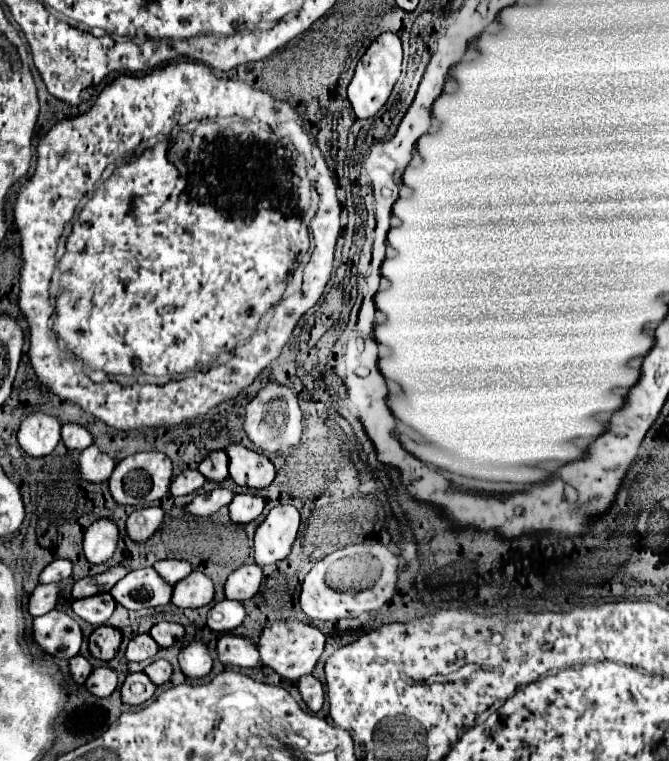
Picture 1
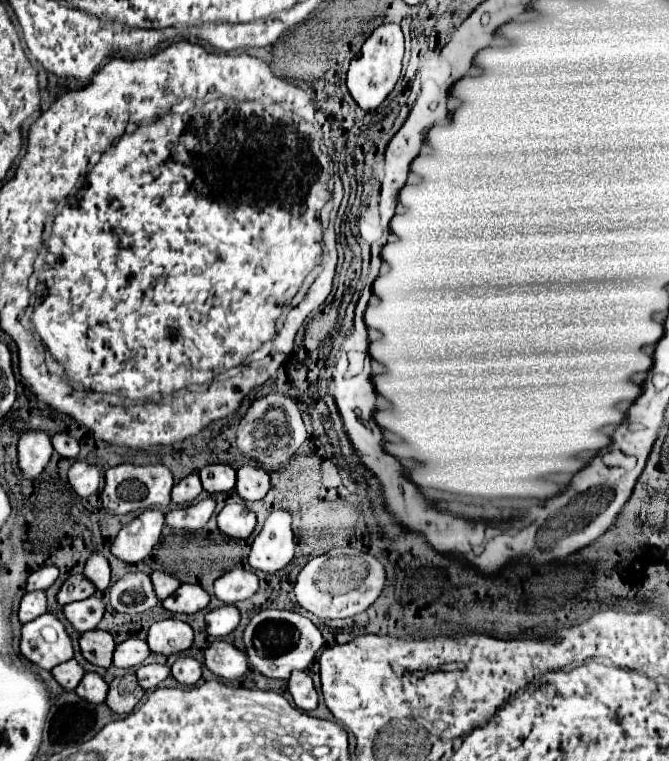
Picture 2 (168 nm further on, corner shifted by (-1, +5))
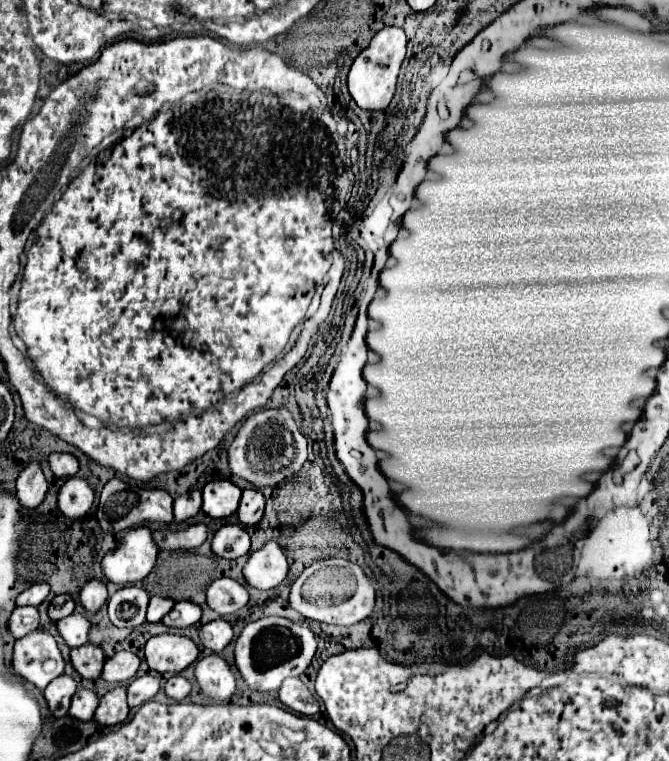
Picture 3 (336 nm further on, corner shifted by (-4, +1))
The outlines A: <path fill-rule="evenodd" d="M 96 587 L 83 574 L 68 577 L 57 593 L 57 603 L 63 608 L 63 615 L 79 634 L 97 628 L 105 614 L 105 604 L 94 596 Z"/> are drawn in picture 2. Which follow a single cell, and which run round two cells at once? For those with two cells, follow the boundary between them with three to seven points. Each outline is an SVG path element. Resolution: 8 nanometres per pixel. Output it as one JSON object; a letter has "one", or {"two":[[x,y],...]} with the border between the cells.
{"A":{"two":[[93,596],[69,602],[62,607]]}}

